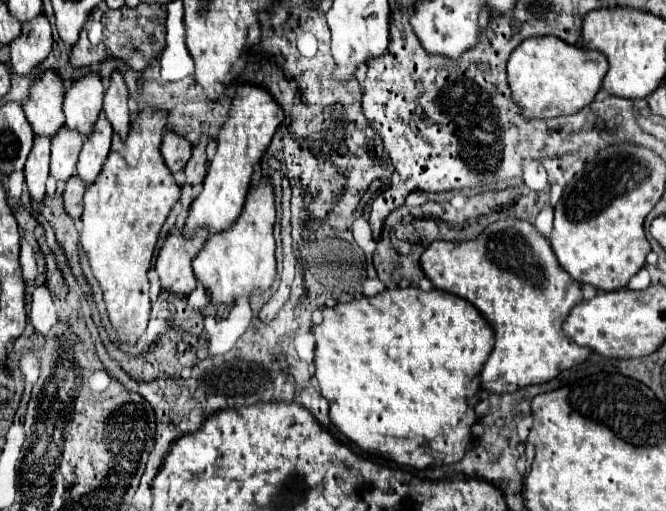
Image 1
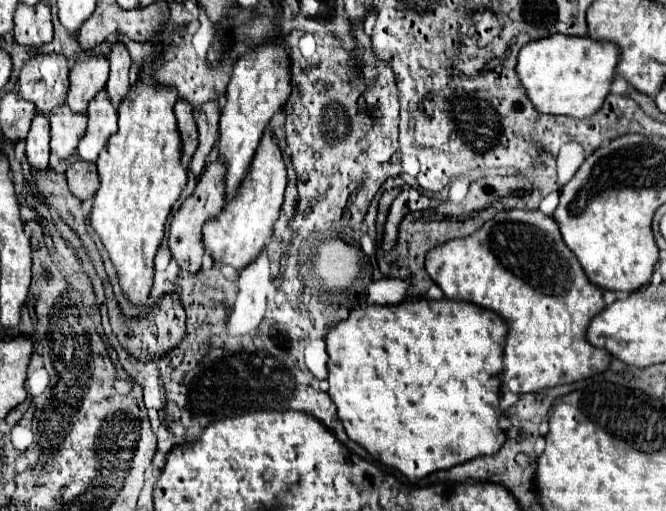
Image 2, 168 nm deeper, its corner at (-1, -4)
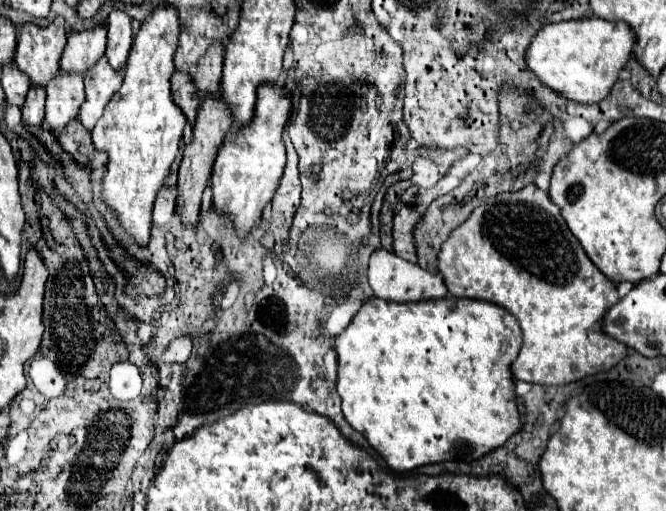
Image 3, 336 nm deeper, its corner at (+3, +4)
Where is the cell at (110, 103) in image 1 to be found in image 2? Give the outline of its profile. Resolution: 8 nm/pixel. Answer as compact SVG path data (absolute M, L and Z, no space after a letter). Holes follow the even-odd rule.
M121 41L113 43L111 53L109 53L109 61L111 61L111 73L107 79L107 93L113 101L113 105L119 105L129 91L127 81L129 81L129 67L131 67L129 51Z

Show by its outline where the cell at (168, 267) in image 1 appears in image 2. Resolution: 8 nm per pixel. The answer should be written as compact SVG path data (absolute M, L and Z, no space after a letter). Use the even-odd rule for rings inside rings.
M213 153L215 157L211 157L211 161L207 163L207 169L203 169L203 173L199 175L197 187L195 191L183 201L183 205L179 207L179 211L175 211L173 219L171 219L171 235L169 235L169 249L173 259L177 261L177 265L181 269L187 269L191 273L201 269L201 257L203 257L203 235L201 235L201 227L203 223L213 217L219 215L219 211L225 205L225 189L223 189L223 165L219 165L219 153Z

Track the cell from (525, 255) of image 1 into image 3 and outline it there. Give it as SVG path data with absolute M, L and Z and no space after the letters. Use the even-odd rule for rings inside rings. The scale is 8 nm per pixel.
M535 185L515 193L501 193L499 197L479 205L441 245L437 267L449 295L491 301L517 317L523 343L511 365L515 379L539 385L565 385L599 371L609 371L627 355L627 347L605 335L599 325L603 313L619 301L615 283L591 263L579 241L567 229L559 207L553 205L549 195Z

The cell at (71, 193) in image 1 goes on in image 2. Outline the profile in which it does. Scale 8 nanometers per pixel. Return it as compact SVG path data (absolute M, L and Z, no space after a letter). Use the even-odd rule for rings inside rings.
M79 155L71 157L71 161L67 161L67 181L69 181L69 189L75 197L79 197L81 201L93 197L99 189L99 173L95 163L83 161Z

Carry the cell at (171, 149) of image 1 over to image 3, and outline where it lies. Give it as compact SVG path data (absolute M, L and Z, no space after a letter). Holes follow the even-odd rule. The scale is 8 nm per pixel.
M175 71L171 77L171 93L173 93L175 105L179 105L179 109L187 117L189 125L193 127L195 117L197 117L197 109L199 109L199 97L195 93L195 85L193 85L191 77L187 73Z

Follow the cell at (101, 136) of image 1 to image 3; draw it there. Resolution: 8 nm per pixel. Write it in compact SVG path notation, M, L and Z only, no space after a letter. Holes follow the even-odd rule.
M105 57L103 61L99 61L99 65L95 65L95 69L87 71L85 75L87 99L79 113L79 121L87 131L91 131L95 121L105 113L105 107L111 101L113 93L121 87L121 81L123 81L123 71L115 73L115 69L107 65Z

